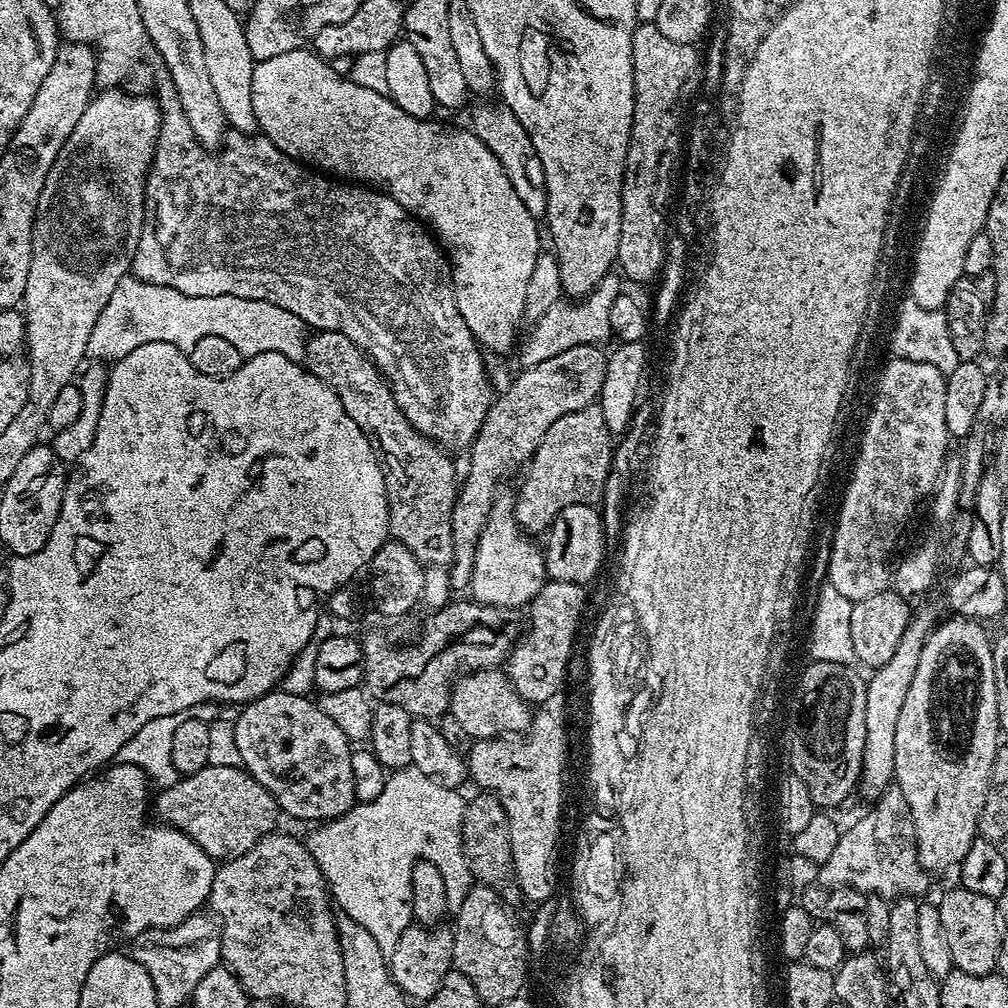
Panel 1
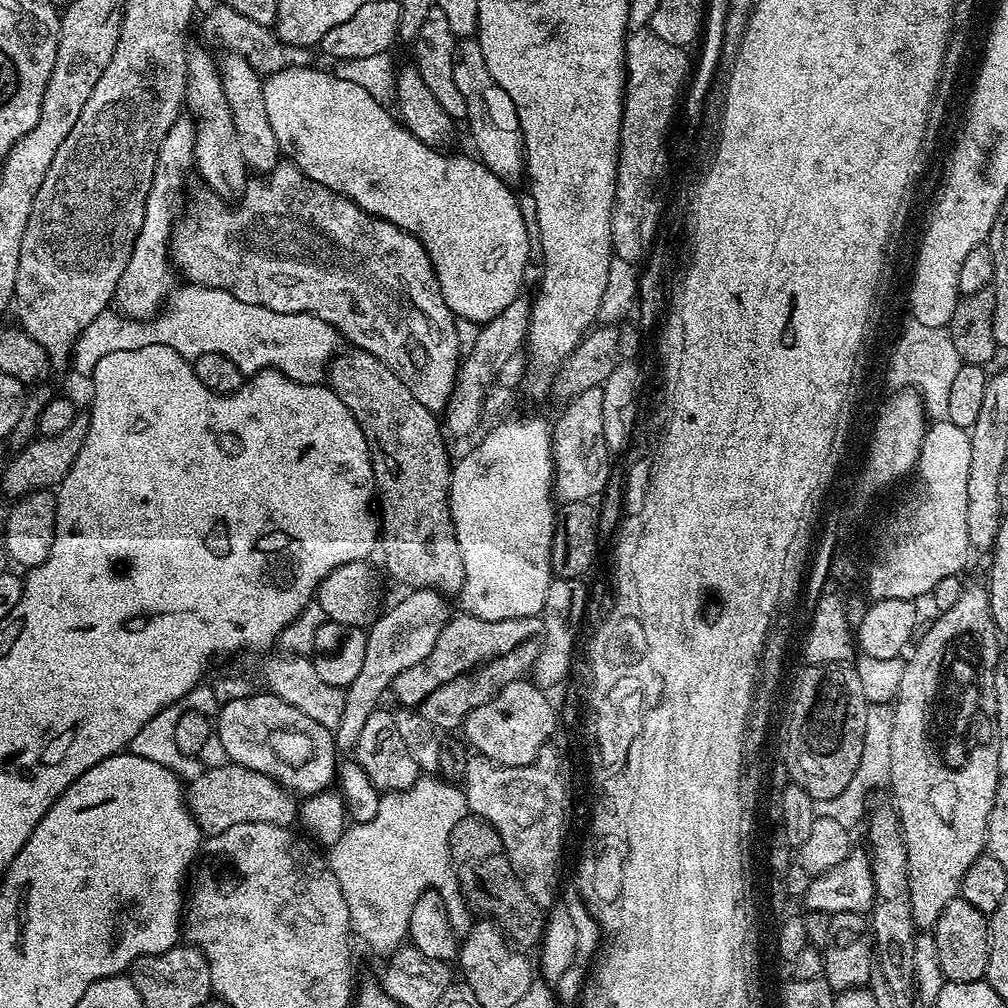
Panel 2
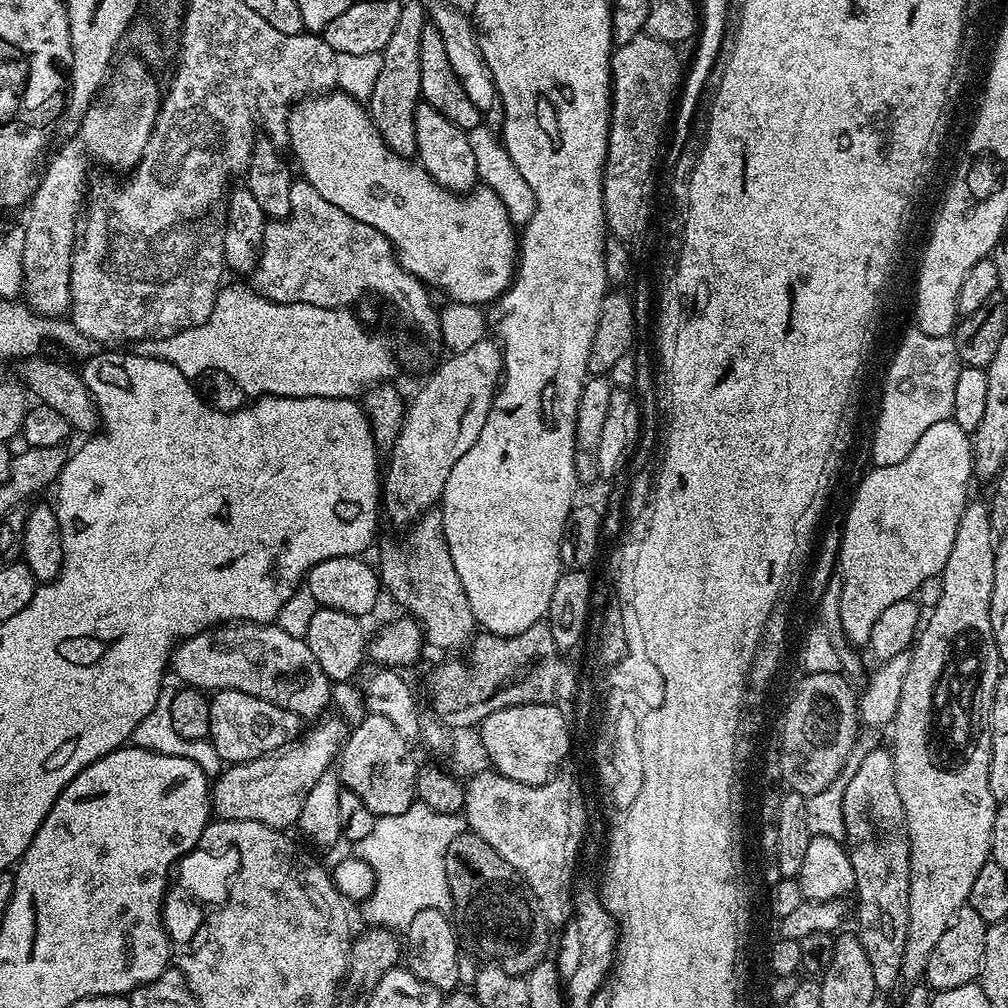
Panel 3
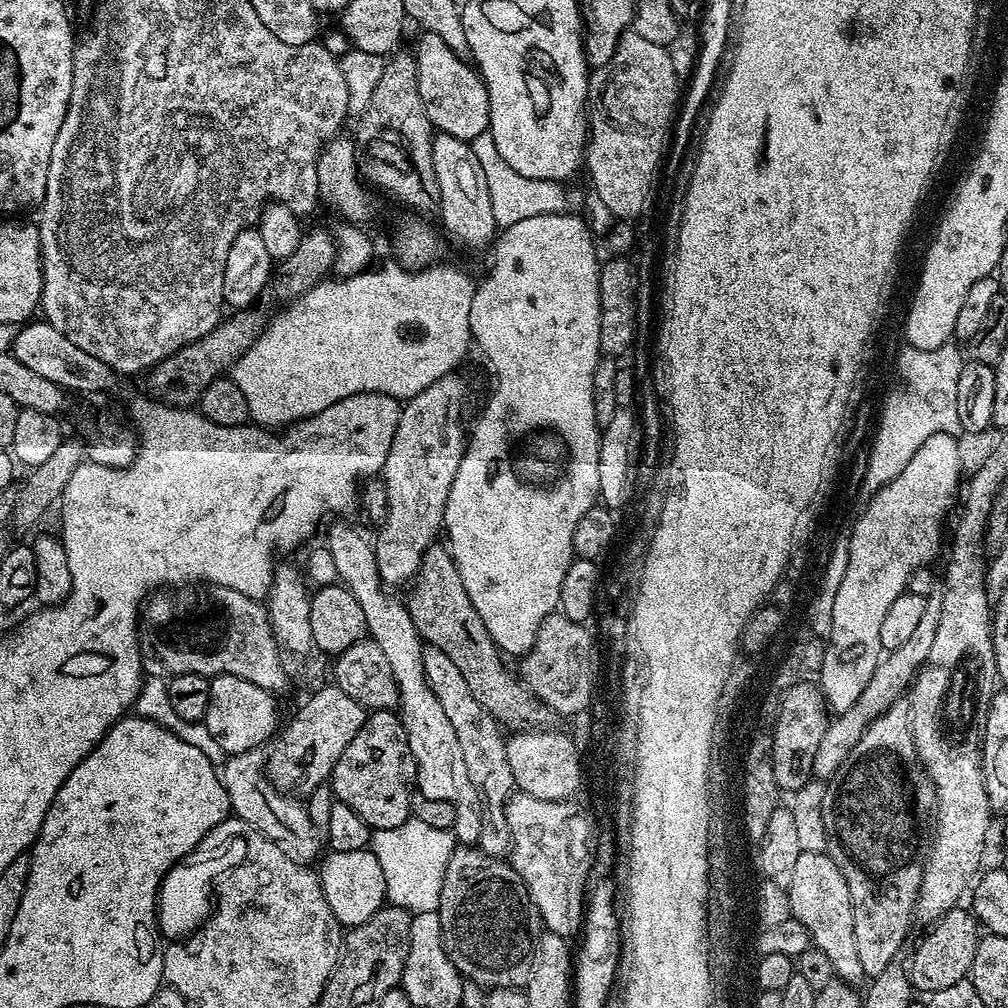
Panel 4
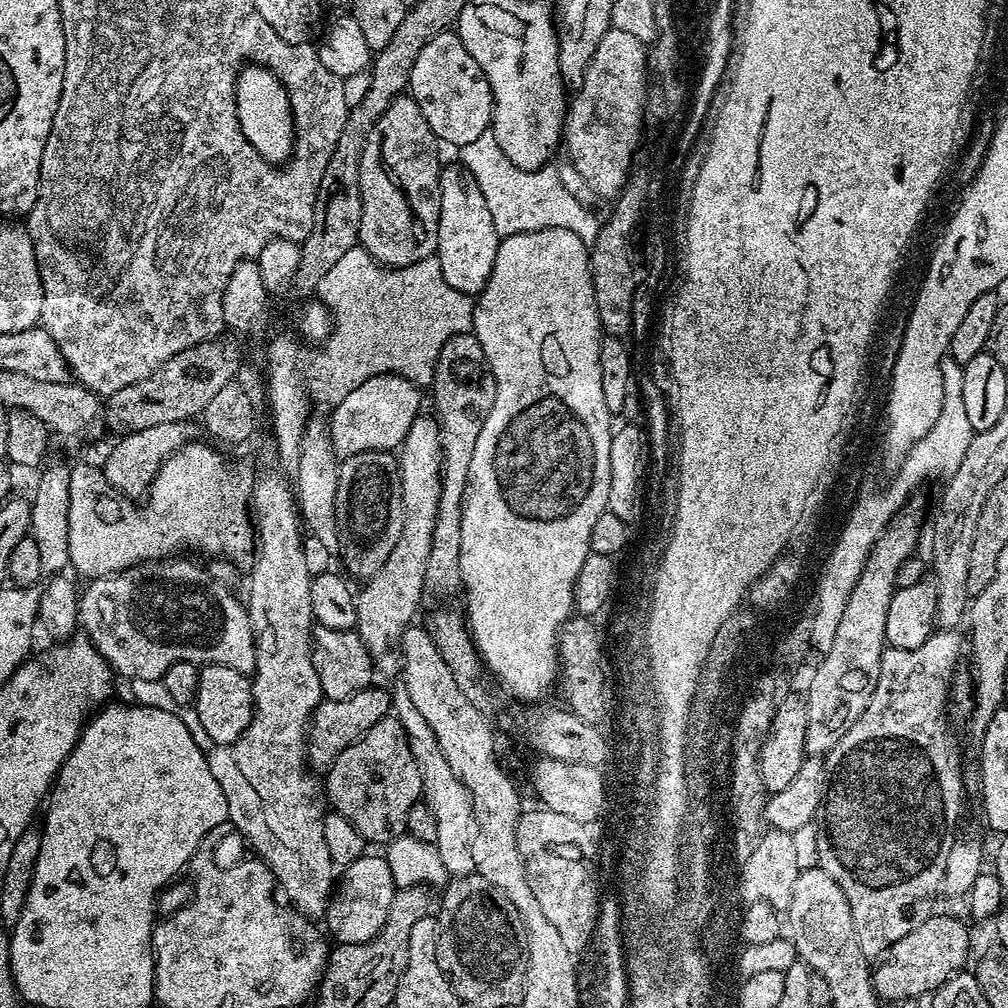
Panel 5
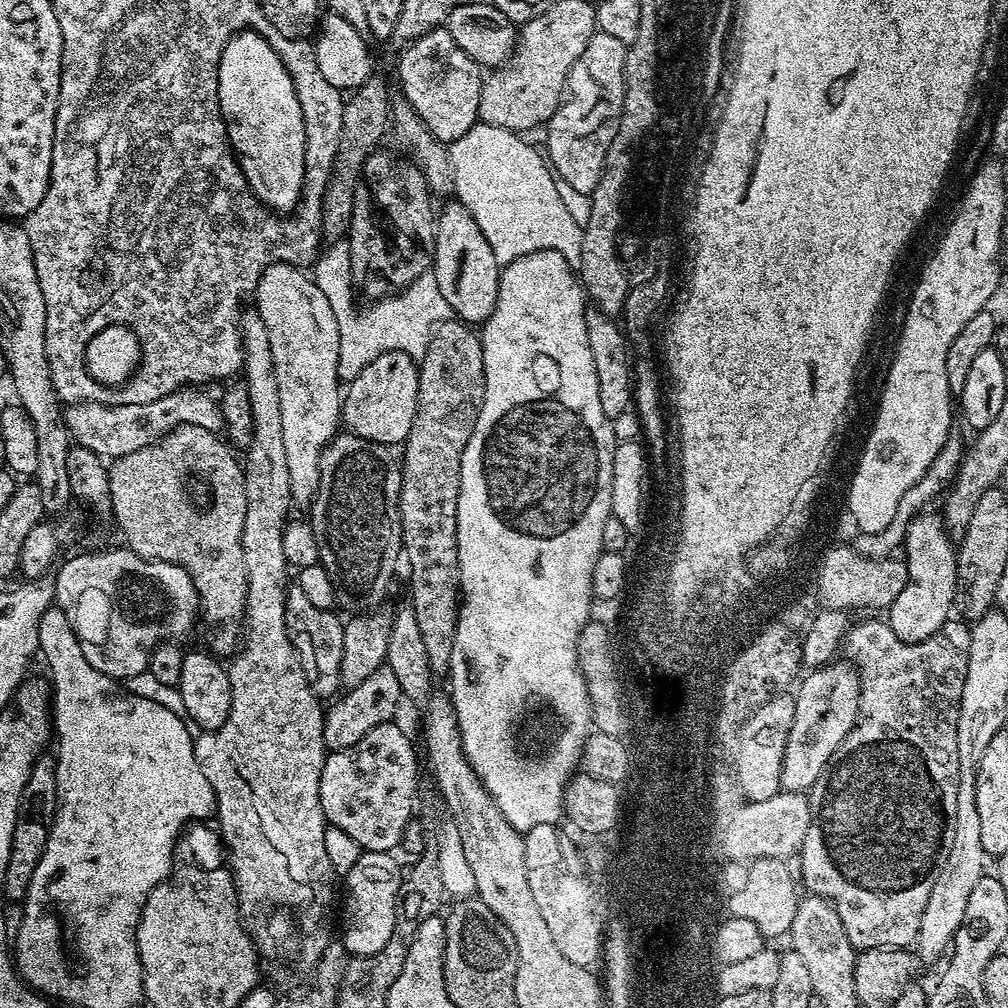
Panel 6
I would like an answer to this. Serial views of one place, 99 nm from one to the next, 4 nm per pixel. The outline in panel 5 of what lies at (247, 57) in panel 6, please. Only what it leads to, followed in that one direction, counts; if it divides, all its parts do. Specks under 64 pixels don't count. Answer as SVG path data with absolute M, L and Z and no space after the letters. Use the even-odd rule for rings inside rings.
M249 63L240 69L236 77L236 113L242 134L258 150L263 160L273 166L280 166L292 155L294 129L292 107L282 82L270 69Z

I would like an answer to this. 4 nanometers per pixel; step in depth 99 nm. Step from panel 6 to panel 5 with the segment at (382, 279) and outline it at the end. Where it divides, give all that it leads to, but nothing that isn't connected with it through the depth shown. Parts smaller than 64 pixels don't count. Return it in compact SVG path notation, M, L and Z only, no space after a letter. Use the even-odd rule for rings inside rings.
M401 94L386 106L386 110L364 139L360 155L360 193L362 194L362 222L359 247L365 248L379 264L390 268L405 268L422 258L436 255L438 246L438 218L440 217L440 152L430 122L418 110L411 94Z

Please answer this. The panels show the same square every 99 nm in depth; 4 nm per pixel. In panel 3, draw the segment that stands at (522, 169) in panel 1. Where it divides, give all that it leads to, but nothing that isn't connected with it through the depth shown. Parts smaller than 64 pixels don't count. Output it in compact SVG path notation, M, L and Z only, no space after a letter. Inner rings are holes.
M436 2L433 8L429 7L426 16L431 27L436 28L438 34L442 34L442 42L446 46L446 59L450 61L450 67L459 78L462 90L466 90L470 102L474 102L474 106L480 108L483 119L489 125L503 125L504 104L500 101L496 83L486 66L486 58L480 49L480 38L473 21L465 13L459 12L457 8L451 8L442 2Z

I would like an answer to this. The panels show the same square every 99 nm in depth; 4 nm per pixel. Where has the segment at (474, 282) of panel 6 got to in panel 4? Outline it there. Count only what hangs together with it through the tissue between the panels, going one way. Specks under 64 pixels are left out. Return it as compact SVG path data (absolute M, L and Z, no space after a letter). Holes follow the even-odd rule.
M436 132L432 138L432 157L440 195L438 213L444 219L443 231L448 231L468 248L487 249L495 241L498 229L494 222L494 206L490 206L490 186L486 186L486 174L478 158L474 158L471 143L445 132Z

